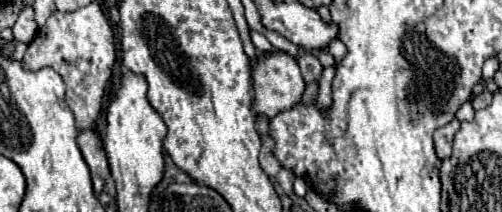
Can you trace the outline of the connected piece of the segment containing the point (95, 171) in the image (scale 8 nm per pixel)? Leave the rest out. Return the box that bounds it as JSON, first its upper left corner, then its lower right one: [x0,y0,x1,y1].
[78,130,110,194]

